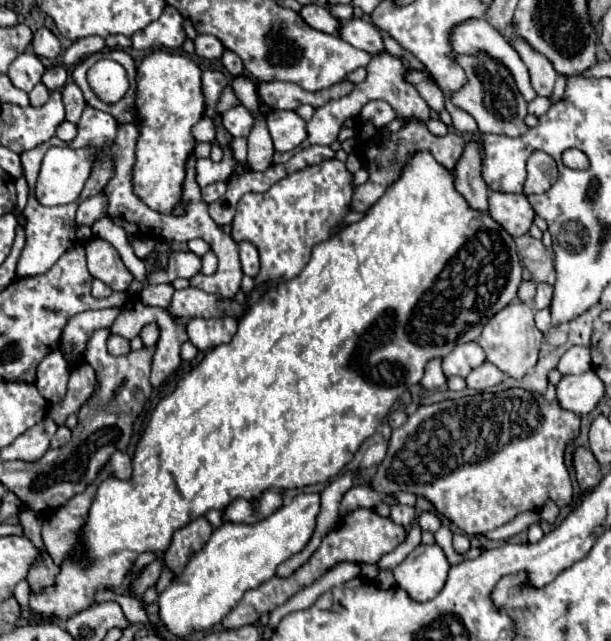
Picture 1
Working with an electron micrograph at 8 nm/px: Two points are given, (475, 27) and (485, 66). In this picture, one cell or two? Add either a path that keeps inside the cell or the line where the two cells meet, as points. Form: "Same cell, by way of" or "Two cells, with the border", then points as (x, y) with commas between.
Two cells, with the border (462, 53), (467, 54), (484, 51), (485, 53), (489, 53), (491, 57), (494, 57), (494, 60), (499, 60), (502, 64), (505, 65)

